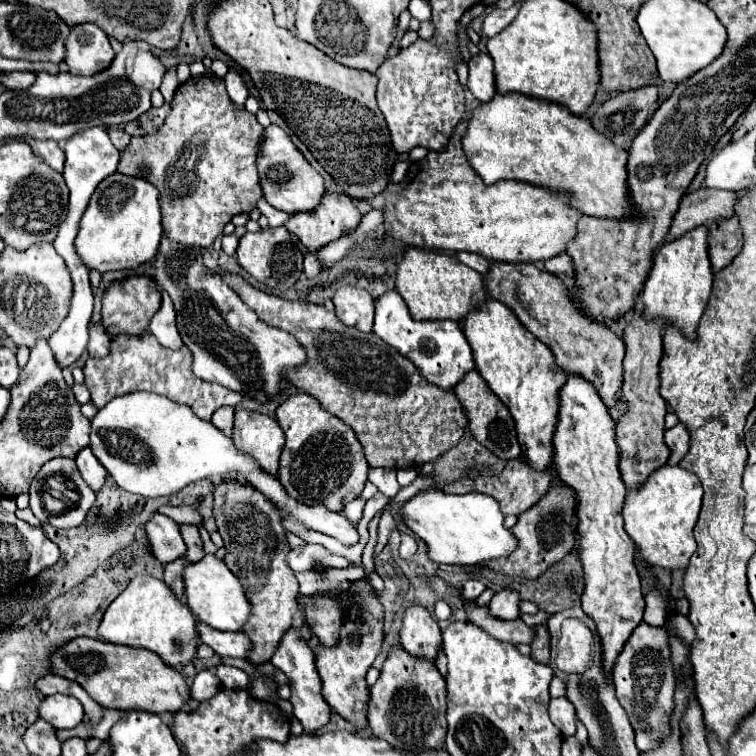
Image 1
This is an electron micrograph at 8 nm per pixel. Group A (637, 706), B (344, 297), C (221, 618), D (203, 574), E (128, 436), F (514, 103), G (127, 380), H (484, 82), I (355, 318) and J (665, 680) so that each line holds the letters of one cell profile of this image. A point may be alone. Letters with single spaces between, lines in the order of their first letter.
A J
B I
C D
E
F
G
H

